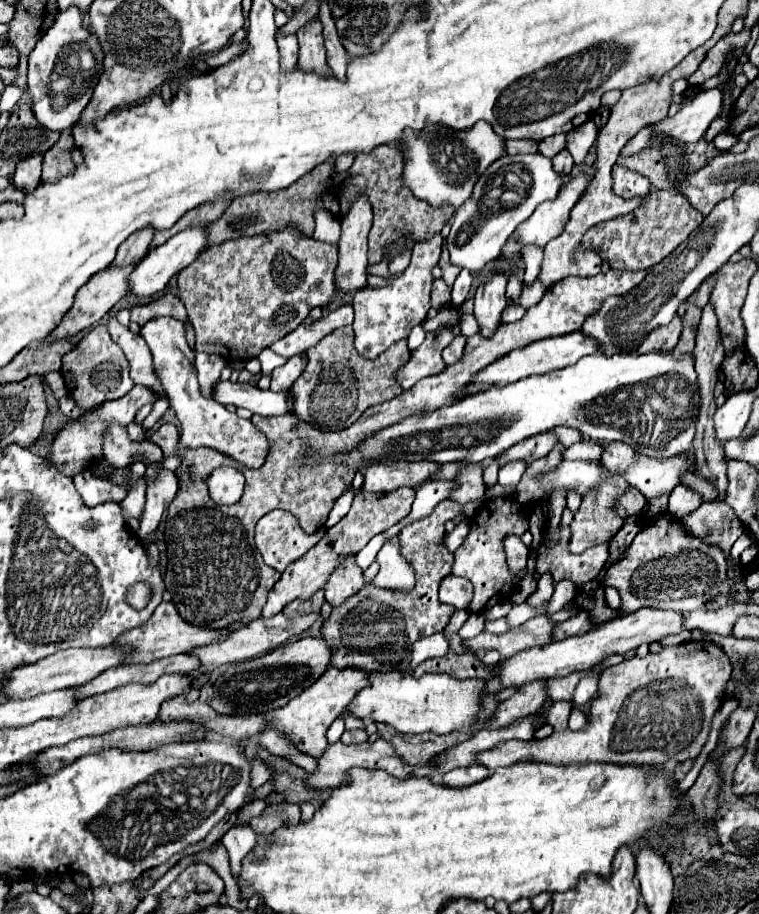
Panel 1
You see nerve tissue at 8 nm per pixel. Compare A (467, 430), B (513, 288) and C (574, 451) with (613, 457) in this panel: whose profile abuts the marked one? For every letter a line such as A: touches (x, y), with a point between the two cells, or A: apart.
A: touches (621, 441)
B: apart
C: touches (601, 451)

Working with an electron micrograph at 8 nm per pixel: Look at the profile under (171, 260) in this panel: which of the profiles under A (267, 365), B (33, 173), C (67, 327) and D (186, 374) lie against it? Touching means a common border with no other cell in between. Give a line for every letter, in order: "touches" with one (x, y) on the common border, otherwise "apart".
A: apart
B: apart
C: touches (130, 277)
D: apart

